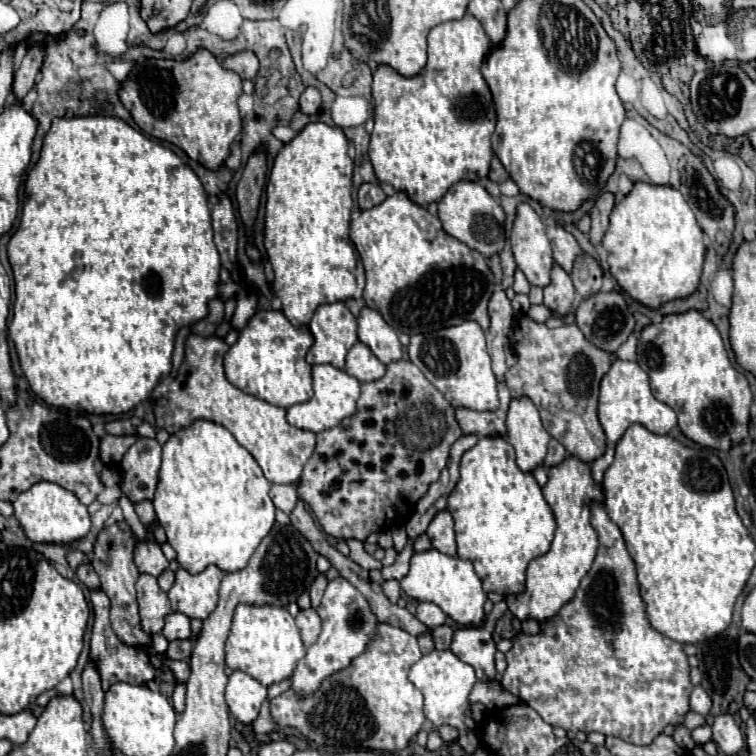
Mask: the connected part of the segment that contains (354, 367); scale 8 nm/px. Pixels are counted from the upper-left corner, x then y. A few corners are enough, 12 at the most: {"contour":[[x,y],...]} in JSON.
{"contour":[[356,341],[346,355],[346,371],[366,383],[386,367],[368,345]]}

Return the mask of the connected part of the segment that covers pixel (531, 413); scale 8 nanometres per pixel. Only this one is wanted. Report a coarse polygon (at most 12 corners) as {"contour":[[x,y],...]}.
{"contour":[[530,397],[510,401],[508,443],[522,471],[534,471],[550,435]]}

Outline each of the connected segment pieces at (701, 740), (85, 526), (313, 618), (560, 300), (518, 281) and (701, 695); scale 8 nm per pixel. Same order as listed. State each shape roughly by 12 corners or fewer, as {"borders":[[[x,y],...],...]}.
{"borders":[[[708,725],[696,727],[692,739],[696,745],[708,743],[712,729]],[[40,481],[14,501],[28,539],[70,545],[90,531],[80,499]],[[314,607],[300,609],[296,625],[302,643],[310,647],[322,631]],[[552,265],[544,305],[554,315],[574,307],[570,275]],[[520,269],[514,273],[512,289],[516,293],[528,293],[530,283]],[[702,685],[690,695],[692,711],[708,715],[712,697]]]}

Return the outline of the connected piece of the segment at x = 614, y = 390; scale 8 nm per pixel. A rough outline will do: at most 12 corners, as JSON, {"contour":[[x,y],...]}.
{"contour":[[636,361],[602,377],[598,419],[610,443],[634,423],[670,433],[676,411]]}

